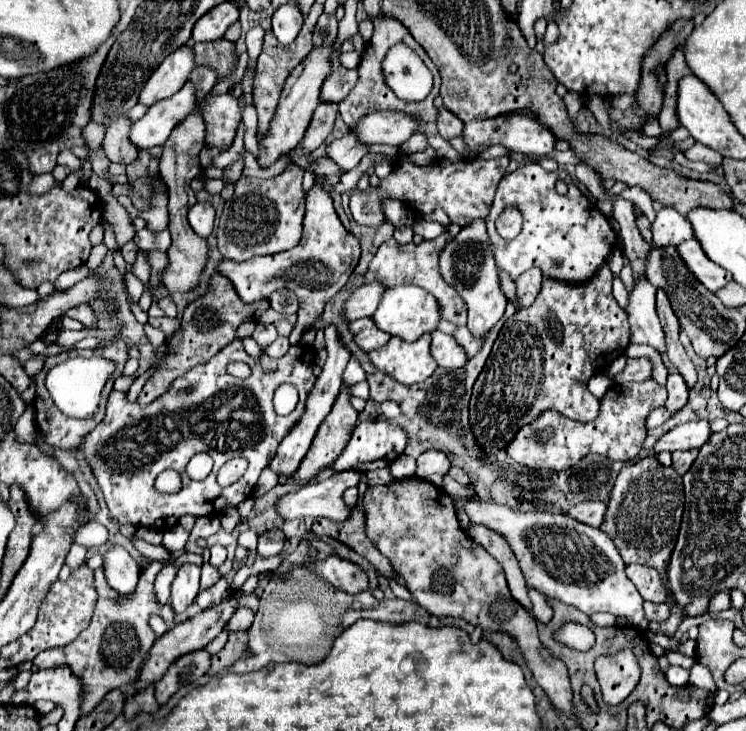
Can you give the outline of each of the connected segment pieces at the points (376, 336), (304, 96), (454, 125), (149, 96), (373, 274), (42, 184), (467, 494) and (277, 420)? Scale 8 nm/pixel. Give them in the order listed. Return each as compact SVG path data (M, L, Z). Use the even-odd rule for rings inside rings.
M370 317L350 323L350 329L356 335L356 343L364 351L374 351L374 349L386 345L390 339L390 335L386 335L386 331L378 331L378 327L374 327L374 319L370 319Z
M324 43L320 47L314 47L306 55L306 59L302 59L302 63L298 67L294 67L292 73L288 75L284 89L282 89L282 95L280 95L276 115L270 123L266 137L260 141L258 163L262 167L270 167L272 163L276 163L282 155L286 155L290 149L294 149L298 145L298 141L302 139L302 135L306 133L306 127L310 123L310 115L314 113L314 107L318 107L318 103L320 103L322 83L326 81L326 75L330 75L330 55L334 51L336 51L334 43Z
M444 107L440 109L440 113L438 113L438 131L446 141L450 141L454 137L460 137L462 127L464 127L464 123L454 113L446 111Z
M190 45L170 53L160 63L160 67L150 75L146 87L140 93L140 103L152 105L160 99L166 99L178 93L188 81L188 75L192 69L194 69L194 49Z
M440 235L438 239L432 241L422 241L420 245L408 243L408 245L398 245L394 239L382 243L368 267L366 273L366 283L370 281L380 281L386 287L396 287L396 285L418 285L424 287L428 293L432 293L440 307L442 307L442 317L446 321L452 321L456 325L466 325L466 303L462 301L462 297L458 297L458 293L442 279L440 271L438 271L438 253L442 251L442 247L450 241L450 235Z
M51 173L37 175L28 188L30 195L44 195L57 183Z
M449 474L444 475L442 489L448 493L452 498L462 499L464 498L474 498L476 501L482 502L482 498L477 495L477 493L471 489L469 486L461 485L457 481L452 480Z
M232 341L208 363L196 365L186 375L178 377L166 395L160 395L146 407L136 401L130 403L128 395L122 391L112 391L106 407L106 419L90 431L78 447L92 467L112 517L118 523L128 523L134 527L160 527L166 531L178 523L178 519L168 517L182 517L186 513L204 517L208 515L208 507L212 513L214 507L216 513L220 513L226 503L238 505L250 497L260 473L276 455L278 443L290 433L290 427L294 427L306 411L306 399L316 383L316 375L312 373L314 359L314 351L302 345L292 345L280 359L272 359L266 353L254 359L244 351L242 341ZM230 361L248 363L252 375L248 379L232 377L226 371ZM282 383L292 383L300 391L300 403L294 413L286 417L278 415L272 407L274 391ZM188 385L192 387L190 393L184 391ZM200 451L212 455L214 469L204 481L192 481L186 475L186 465L190 457ZM234 457L248 459L248 469L240 481L230 487L220 487L216 473ZM164 469L176 469L182 475L182 489L174 495L154 491L154 479Z

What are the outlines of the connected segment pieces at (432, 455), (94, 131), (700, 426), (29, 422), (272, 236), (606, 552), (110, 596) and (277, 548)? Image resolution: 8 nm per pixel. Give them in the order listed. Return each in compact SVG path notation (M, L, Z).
M430 449L430 451L424 451L420 457L418 457L418 469L416 469L416 475L426 479L428 473L444 473L450 469L450 459L446 457L446 453L438 451L438 449Z
M88 123L84 127L84 139L90 147L100 147L102 139L104 139L104 127L96 125L96 123Z
M688 421L684 425L674 427L668 431L656 445L654 451L688 451L688 449L700 449L706 445L706 441L712 437L712 429L708 421Z
M26 407L26 411L22 413L22 417L16 423L16 435L20 443L34 443L34 431L36 431L36 423L34 423L34 409Z
M288 163L288 167L278 177L242 177L236 181L234 195L224 203L224 211L218 223L218 249L224 259L246 261L252 255L282 253L300 243L304 219L302 175L302 167Z
M472 500L461 501L464 512L472 523L482 523L492 531L498 531L512 547L526 583L548 597L556 597L568 605L574 605L586 615L608 611L620 617L628 617L636 629L646 629L648 621L642 613L642 595L630 579L626 579L622 557L612 539L590 525L584 525L570 515L552 513L520 513L508 507L490 505Z
M158 561L152 562L141 572L137 588L130 595L118 595L118 591L114 591L106 583L104 567L96 569L98 605L88 629L84 629L78 635L78 639L74 639L70 645L48 649L48 651L42 651L42 655L38 655L40 669L54 667L54 665L68 665L82 679L82 691L84 691L84 701L80 705L82 713L90 713L108 691L124 687L136 679L150 651L150 645L156 639L156 635L152 635L152 629L148 625L148 617L156 613L156 615L162 615L164 621L174 619L174 609L170 603L158 605L154 595L154 581L163 567Z
M276 527L258 537L258 553L262 557L274 557L274 555L282 553L282 547L284 547L282 531L276 529Z

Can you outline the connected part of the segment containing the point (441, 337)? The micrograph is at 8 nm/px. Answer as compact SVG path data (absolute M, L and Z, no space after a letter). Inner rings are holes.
M442 331L432 333L432 357L444 369L458 369L468 363L464 347L452 337Z

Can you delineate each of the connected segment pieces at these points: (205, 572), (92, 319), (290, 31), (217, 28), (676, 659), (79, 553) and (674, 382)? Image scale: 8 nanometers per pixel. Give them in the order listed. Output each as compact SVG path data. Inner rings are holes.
M204 563L204 565L202 565L202 589L212 587L218 579L220 579L218 569L212 569L208 563Z
M90 305L72 307L72 309L66 311L66 315L72 317L72 319L78 319L84 327L96 327L96 323L98 323L98 317L96 317L96 313L94 313L94 309Z
M286 3L286 5L278 7L276 13L272 15L272 31L282 45L290 45L302 29L302 21L304 21L304 17L302 17L300 9L292 3Z
M224 1L218 7L210 9L202 19L198 19L198 23L194 25L192 31L192 41L214 41L224 37L226 29L236 23L240 17L240 9L236 3L232 1Z
M666 650L664 652L664 655L667 657L671 665L678 665L678 666L684 667L687 670L690 670L693 663L695 662L695 658L693 657L688 657L681 653L676 653L669 650Z
M72 545L72 547L70 547L70 553L68 553L68 557L66 557L66 565L68 565L70 569L76 569L78 565L84 563L84 559L86 559L86 547L82 547L82 545Z
M672 373L672 375L668 375L666 389L668 389L668 401L666 401L664 407L670 413L678 413L688 403L688 387L686 387L686 381L682 379L680 373Z

